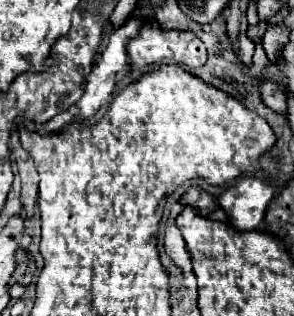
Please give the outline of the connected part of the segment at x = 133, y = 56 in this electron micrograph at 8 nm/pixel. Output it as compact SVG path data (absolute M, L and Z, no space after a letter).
M150 18L144 22L136 38L128 40L126 52L128 52L128 70L132 72L142 70L144 66L150 64L178 64L184 68L200 68L206 64L206 46L196 34L182 30L162 30L158 20Z

